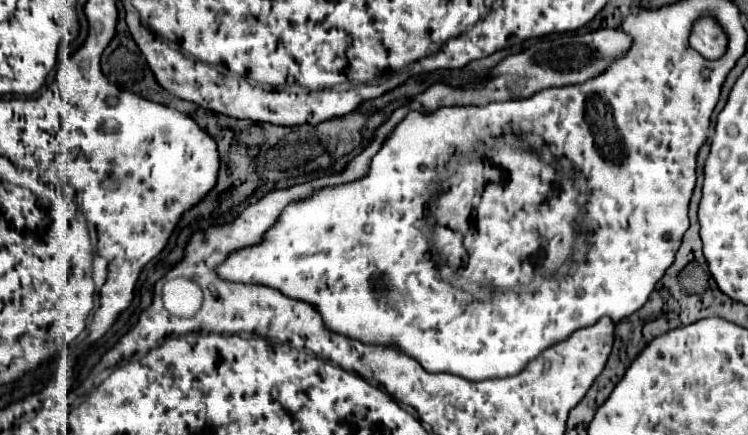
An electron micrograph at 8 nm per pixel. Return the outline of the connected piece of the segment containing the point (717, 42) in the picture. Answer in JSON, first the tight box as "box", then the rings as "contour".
{"box":[690,19,726,59],"contour":[[[698,19],[690,35],[690,47],[706,59],[720,59],[726,53],[726,35],[714,19]]]}

